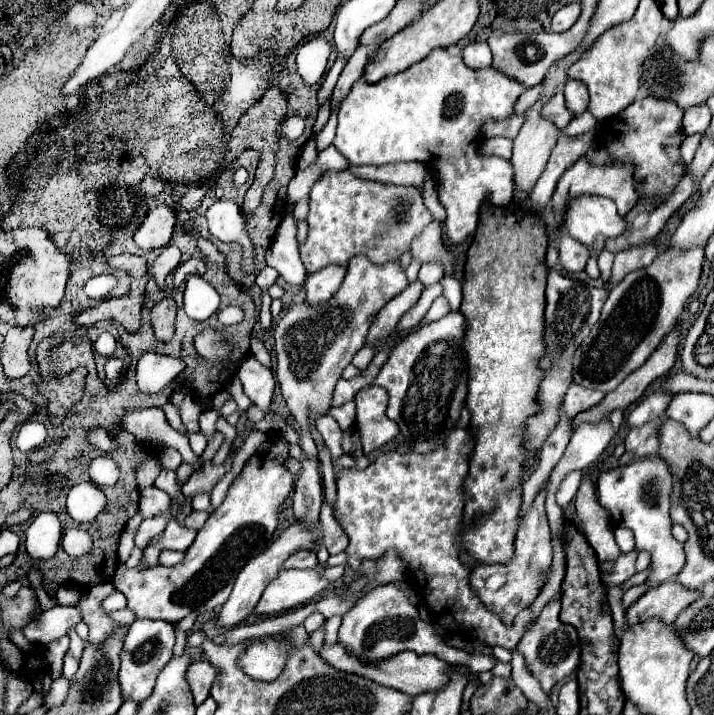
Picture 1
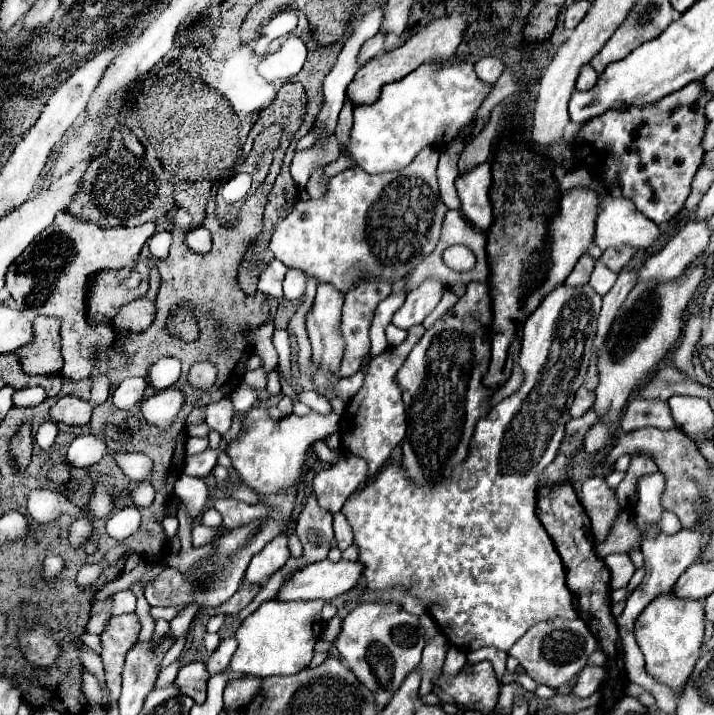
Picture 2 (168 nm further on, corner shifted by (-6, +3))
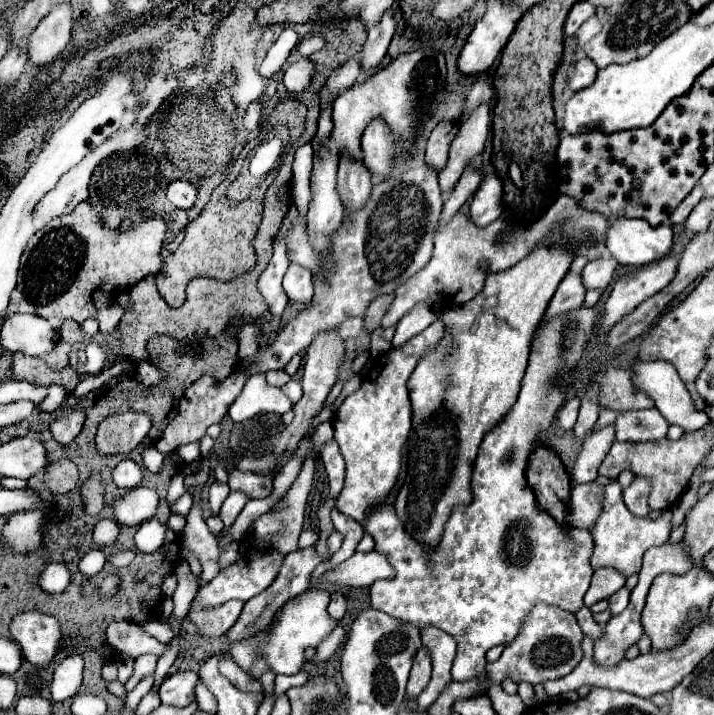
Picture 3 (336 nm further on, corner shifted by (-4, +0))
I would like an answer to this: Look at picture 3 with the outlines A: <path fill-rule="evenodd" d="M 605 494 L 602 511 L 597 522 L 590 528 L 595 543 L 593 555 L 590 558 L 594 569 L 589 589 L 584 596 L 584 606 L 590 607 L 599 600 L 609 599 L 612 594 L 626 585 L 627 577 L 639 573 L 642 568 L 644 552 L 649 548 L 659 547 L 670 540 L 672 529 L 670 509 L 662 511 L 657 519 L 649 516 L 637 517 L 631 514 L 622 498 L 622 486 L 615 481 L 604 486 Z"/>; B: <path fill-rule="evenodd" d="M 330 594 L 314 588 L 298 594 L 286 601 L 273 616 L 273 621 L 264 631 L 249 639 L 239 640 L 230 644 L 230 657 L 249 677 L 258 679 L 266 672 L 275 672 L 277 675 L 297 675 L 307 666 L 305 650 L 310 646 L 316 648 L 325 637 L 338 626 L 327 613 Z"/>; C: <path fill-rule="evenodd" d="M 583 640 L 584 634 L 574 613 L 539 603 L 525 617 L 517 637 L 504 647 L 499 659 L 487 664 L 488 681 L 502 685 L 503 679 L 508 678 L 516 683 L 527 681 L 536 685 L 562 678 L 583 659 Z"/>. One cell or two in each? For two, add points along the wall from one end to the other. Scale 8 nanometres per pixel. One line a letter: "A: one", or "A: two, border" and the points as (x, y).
A: two, border (594, 569), (596, 567), (609, 566), (620, 571), (626, 577)
B: one
C: one

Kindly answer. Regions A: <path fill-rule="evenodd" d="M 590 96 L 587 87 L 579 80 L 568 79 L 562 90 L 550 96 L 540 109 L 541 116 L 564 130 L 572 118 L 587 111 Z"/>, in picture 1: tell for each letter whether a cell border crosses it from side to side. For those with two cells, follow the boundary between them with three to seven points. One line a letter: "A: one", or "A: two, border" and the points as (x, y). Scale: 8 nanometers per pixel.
A: two, border (562, 90), (564, 106), (573, 117)

